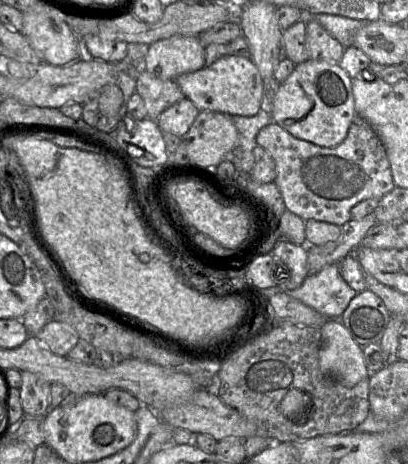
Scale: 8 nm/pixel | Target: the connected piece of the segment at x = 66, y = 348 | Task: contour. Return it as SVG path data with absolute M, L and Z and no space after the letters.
M54 320L47 323L35 337L52 353L60 356L67 356L80 339L69 324Z

